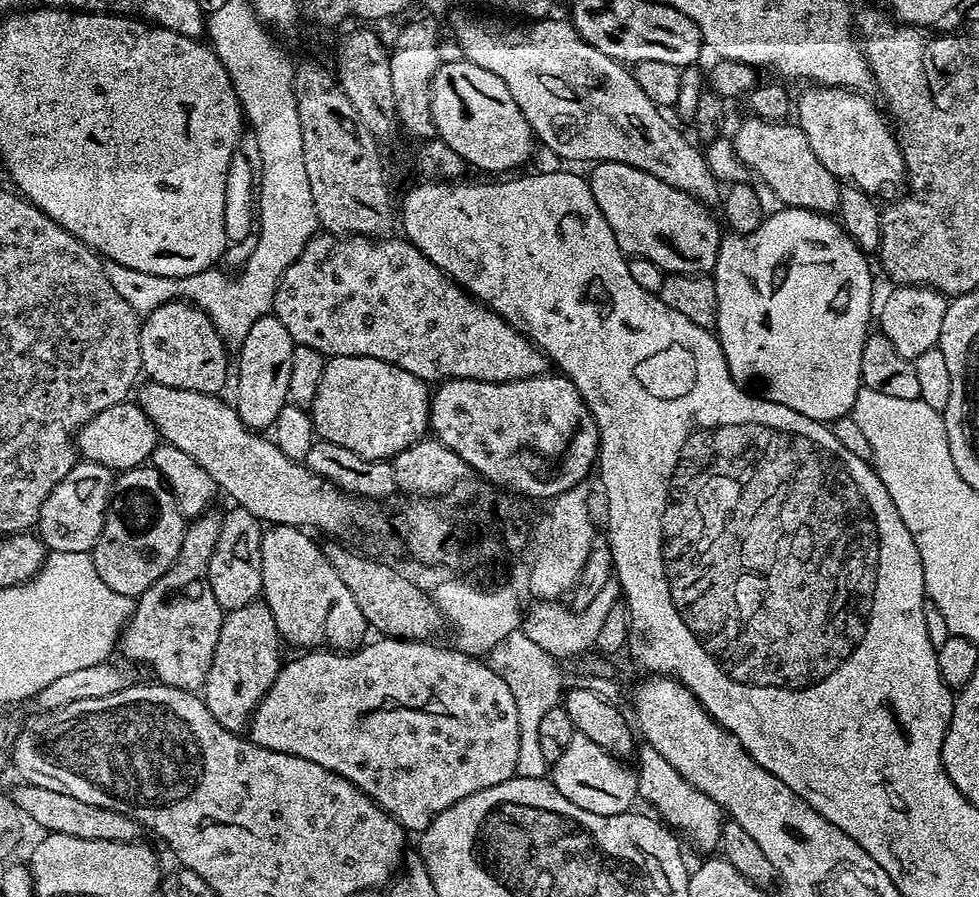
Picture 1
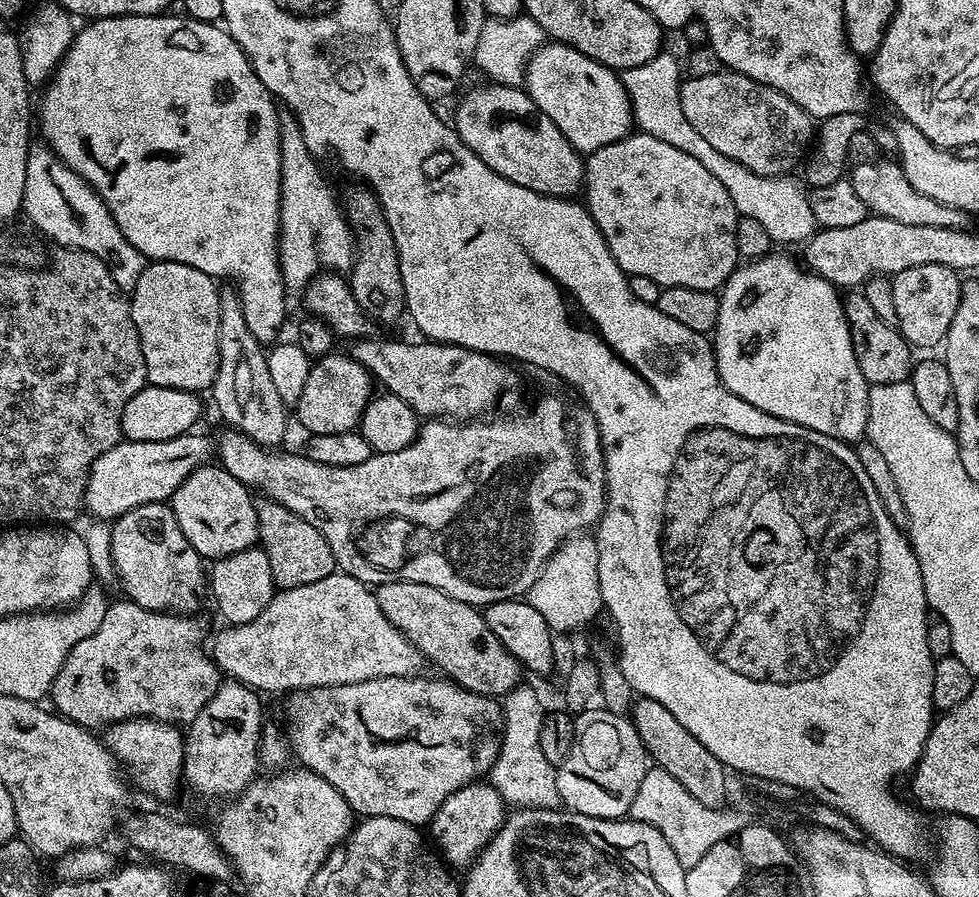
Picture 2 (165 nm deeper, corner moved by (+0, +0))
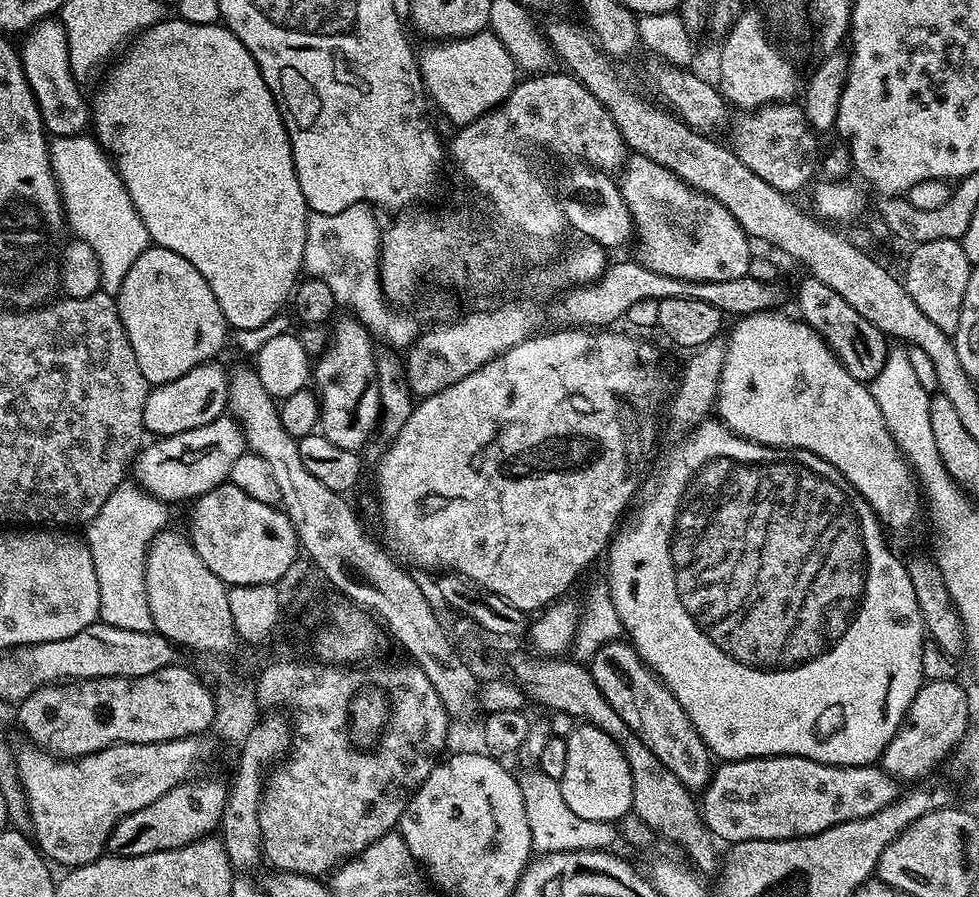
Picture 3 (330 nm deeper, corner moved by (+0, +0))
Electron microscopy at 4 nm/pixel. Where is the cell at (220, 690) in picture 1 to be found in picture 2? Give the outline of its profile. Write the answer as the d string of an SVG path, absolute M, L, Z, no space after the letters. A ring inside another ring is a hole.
M231 678L225 679L214 698L210 698L187 725L183 779L198 795L224 802L243 794L257 779L260 733L266 723L259 699L256 689L247 688Z

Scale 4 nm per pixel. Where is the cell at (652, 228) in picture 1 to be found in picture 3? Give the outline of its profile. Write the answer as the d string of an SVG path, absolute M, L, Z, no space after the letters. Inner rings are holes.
M637 154L629 155L619 173L618 183L632 215L632 226L638 240L640 236L640 249L634 253L637 264L646 270L654 270L654 274L667 274L669 278L682 278L686 282L730 282L730 278L747 275L747 267L754 257L750 237L730 214L730 210L714 197L692 188L678 174L658 162Z

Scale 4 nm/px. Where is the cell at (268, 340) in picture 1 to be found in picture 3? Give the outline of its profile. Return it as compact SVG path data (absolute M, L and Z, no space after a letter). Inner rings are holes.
M165 18L153 28L141 32L108 70L104 85L97 90L96 97L92 96L90 100L91 127L94 130L96 128L95 139L99 140L101 148L111 156L126 190L130 190L130 198L142 222L146 222L149 241L155 247L182 254L182 258L186 258L186 262L190 262L190 266L194 266L194 270L198 270L198 274L202 274L206 282L210 282L210 290L214 290L214 298L218 298L218 306L222 306L222 314L233 329L262 326L270 322L270 318L281 315L283 308L280 307L287 300L289 303L302 276L310 209L302 194L302 186L298 186L298 174L280 105L270 86L266 86L262 70L254 62L250 50L242 46L238 37L223 23L195 24L179 18Z

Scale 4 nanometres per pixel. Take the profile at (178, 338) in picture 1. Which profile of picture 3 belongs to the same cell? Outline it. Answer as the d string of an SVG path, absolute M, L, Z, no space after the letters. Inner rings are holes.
M150 246L142 258L130 266L115 298L134 358L138 358L138 370L142 370L152 386L174 382L174 378L182 378L182 374L194 370L194 366L215 361L219 357L216 355L224 348L228 332L230 336L230 325L222 314L222 306L218 306L218 298L214 298L214 290L210 290L210 282L206 282L206 278L202 278L182 254L174 254L174 250Z

